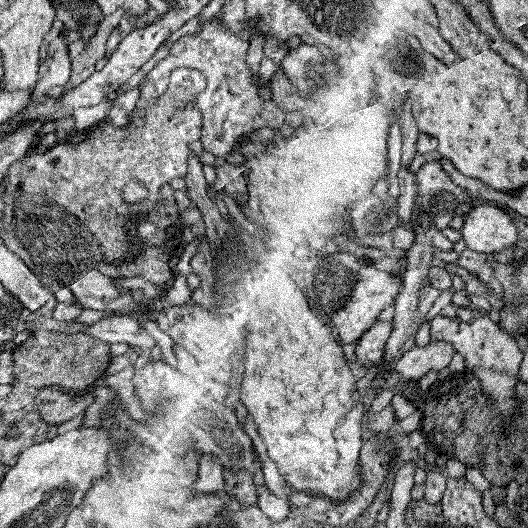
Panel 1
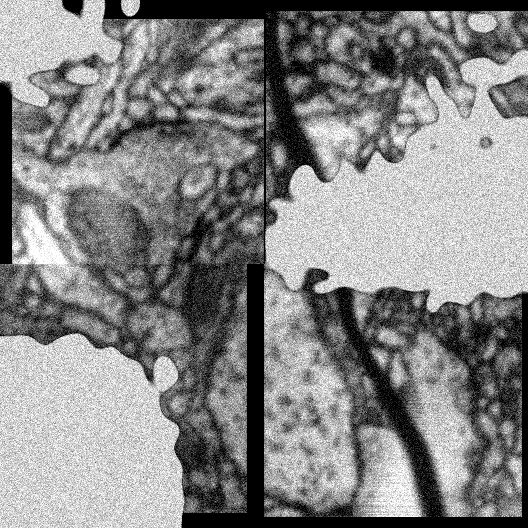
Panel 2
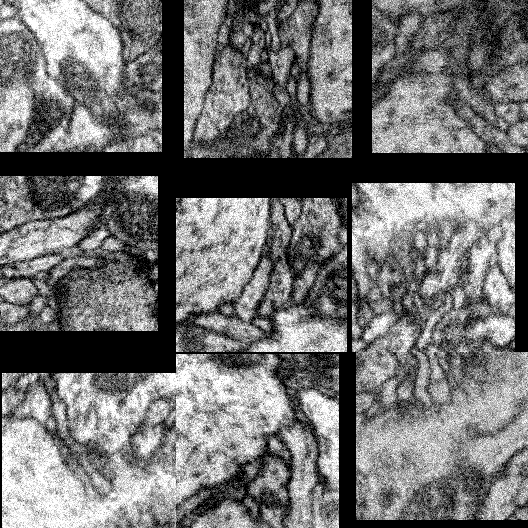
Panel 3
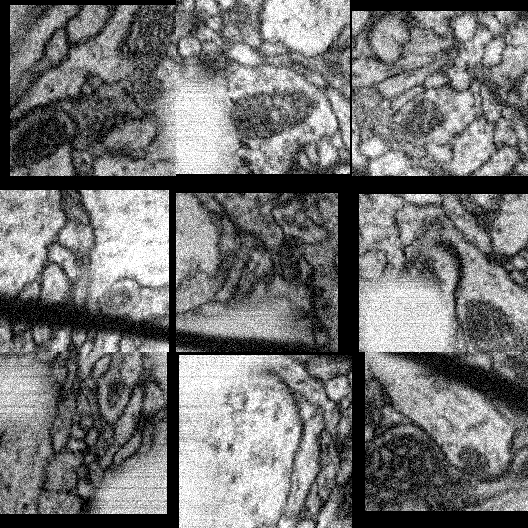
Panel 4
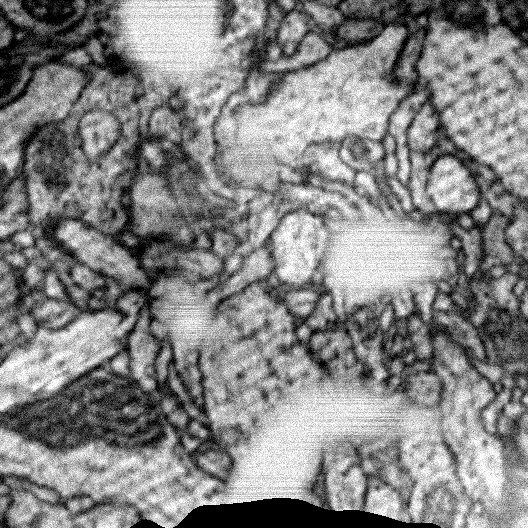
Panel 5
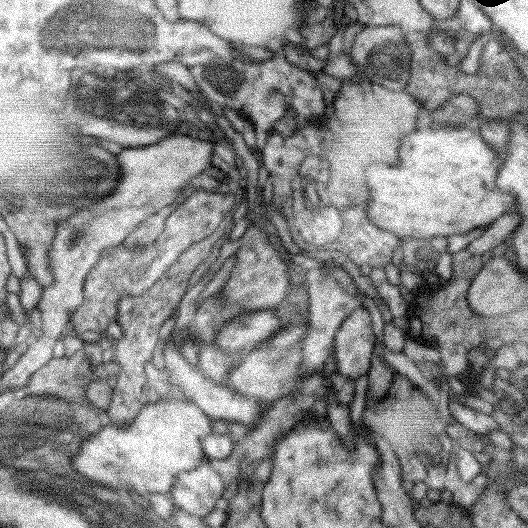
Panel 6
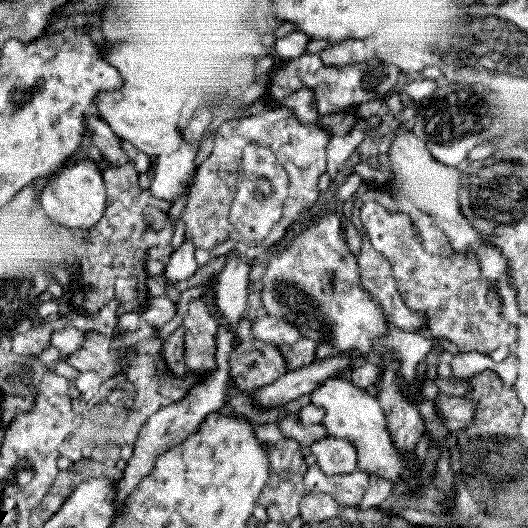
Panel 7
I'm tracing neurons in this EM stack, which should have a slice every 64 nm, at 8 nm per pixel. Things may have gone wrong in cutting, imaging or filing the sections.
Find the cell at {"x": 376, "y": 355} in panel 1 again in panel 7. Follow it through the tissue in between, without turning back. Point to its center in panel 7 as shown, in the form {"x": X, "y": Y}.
{"x": 158, "y": 311}

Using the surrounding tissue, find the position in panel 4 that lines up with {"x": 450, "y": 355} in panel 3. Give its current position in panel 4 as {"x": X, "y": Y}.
{"x": 391, "y": 112}

